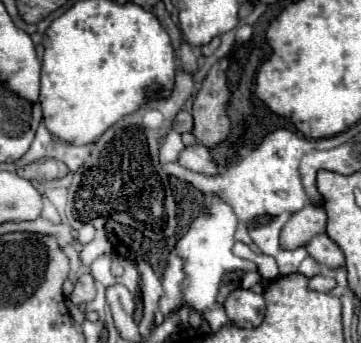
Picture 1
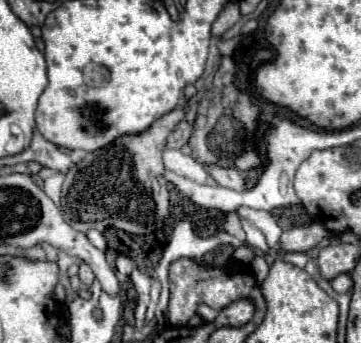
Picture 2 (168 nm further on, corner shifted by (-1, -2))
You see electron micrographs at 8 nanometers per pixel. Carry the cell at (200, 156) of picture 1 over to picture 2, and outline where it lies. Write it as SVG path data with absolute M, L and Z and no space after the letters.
M209 165L207 167L211 177L221 185L221 187L229 187L235 191L243 191L245 183L243 183L243 175L239 169L235 167L219 167L219 165Z

